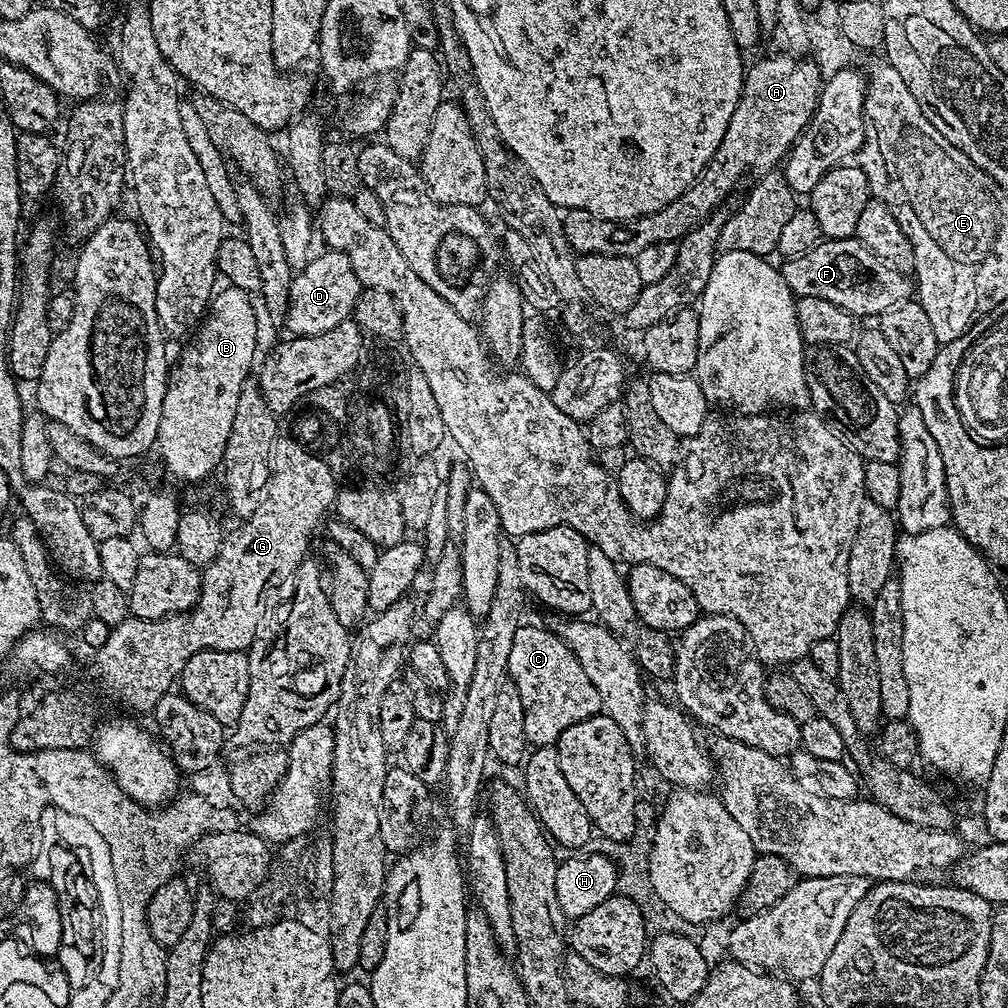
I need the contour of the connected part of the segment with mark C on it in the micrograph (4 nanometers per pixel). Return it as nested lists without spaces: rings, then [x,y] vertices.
[[[522,626],[514,634],[508,663],[510,682],[522,694],[522,710],[526,722],[526,738],[532,746],[552,746],[570,726],[591,716],[601,715],[598,690],[586,678],[578,658],[547,627]]]

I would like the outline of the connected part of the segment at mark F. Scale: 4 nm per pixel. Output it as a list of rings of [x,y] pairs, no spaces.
[[[856,238],[821,239],[808,252],[785,259],[783,264],[786,285],[796,298],[826,298],[826,302],[834,302],[834,306],[846,310],[853,318],[879,318],[884,312],[911,301],[914,296],[913,281],[905,273],[880,260]]]

